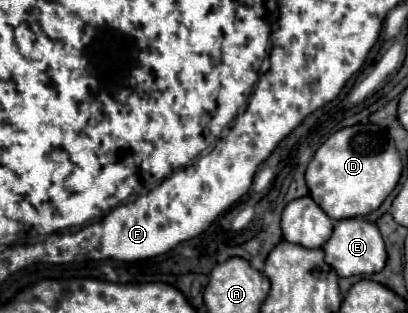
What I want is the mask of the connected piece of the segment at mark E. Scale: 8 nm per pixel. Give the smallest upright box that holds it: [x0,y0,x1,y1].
[323,217,387,277]

